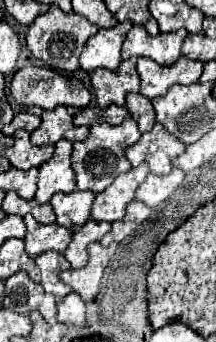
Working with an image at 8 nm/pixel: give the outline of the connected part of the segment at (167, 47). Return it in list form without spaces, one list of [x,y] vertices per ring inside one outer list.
[[[133,25],[123,43],[123,53],[135,57],[149,57],[159,65],[173,65],[181,57],[181,43],[185,37],[187,37],[185,29],[173,33],[159,33],[153,37],[145,31],[145,27]]]

